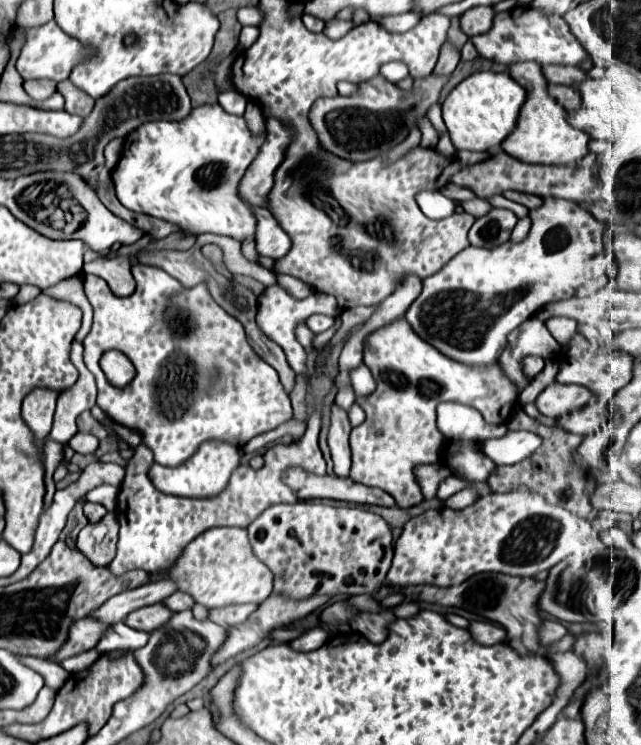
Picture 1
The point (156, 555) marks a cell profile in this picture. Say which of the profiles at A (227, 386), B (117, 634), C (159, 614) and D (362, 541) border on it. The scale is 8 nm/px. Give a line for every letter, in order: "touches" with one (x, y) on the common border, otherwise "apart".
A: touches (149, 449)
B: apart
C: apart
D: touches (267, 508)

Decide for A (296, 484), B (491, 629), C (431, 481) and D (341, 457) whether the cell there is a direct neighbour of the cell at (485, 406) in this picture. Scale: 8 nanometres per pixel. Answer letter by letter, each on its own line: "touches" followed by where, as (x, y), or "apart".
A: touches (375, 487)
B: apart
C: touches (415, 476)
D: touches (350, 452)

